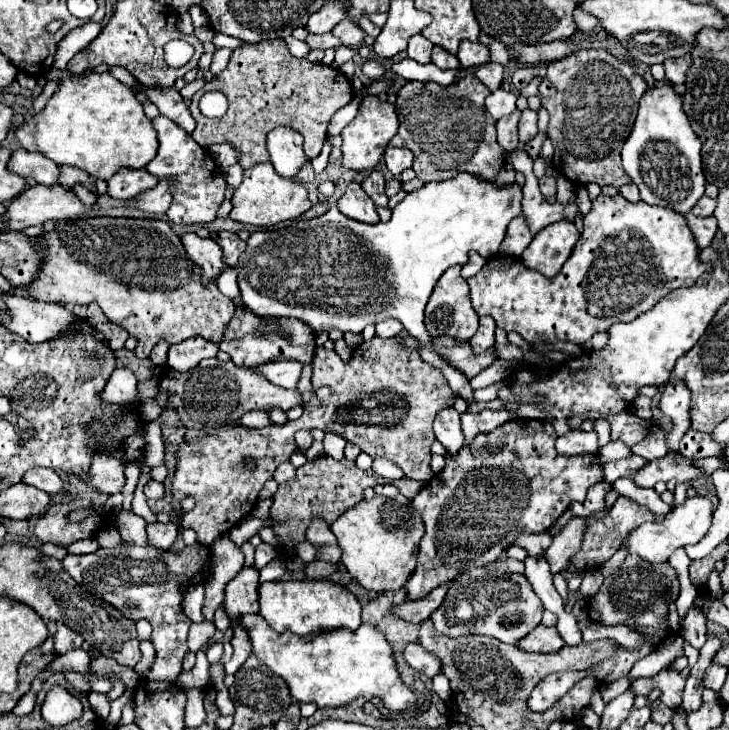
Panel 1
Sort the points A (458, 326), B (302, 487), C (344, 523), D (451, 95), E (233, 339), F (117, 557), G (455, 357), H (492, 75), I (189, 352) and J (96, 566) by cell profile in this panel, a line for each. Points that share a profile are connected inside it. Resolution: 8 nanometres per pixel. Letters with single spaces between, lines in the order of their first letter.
A
B
C
D
E
F J
G
H
I

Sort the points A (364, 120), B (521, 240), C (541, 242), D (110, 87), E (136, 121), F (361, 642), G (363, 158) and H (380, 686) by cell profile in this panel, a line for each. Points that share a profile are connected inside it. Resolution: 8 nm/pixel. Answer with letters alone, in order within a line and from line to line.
A G
B
C
D E
F H

